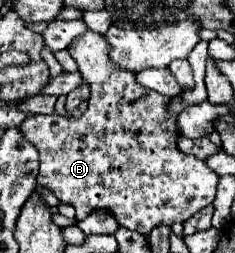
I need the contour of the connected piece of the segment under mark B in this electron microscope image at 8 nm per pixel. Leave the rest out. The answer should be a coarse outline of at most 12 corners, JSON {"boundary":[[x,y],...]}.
{"boundary":[[87,31],[69,45],[91,87],[79,119],[19,125],[37,183],[147,235],[215,199],[183,155],[169,97]]}

